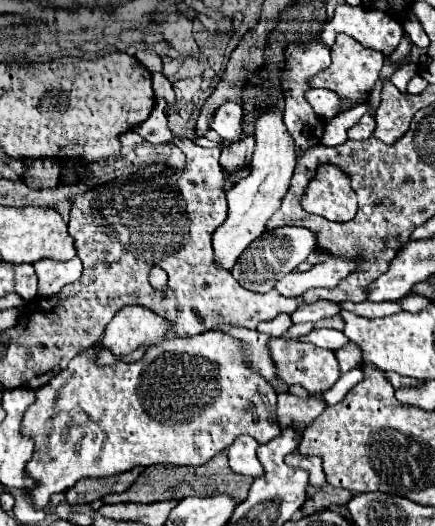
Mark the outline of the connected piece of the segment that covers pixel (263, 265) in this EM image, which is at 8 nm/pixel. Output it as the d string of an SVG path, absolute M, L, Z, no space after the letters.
M281 227L273 233L265 233L239 257L235 263L235 269L231 269L231 275L237 279L237 283L249 291L255 293L267 293L275 287L277 279L281 275L291 273L303 259L309 257L309 253L315 249L315 235L309 229L303 227Z

